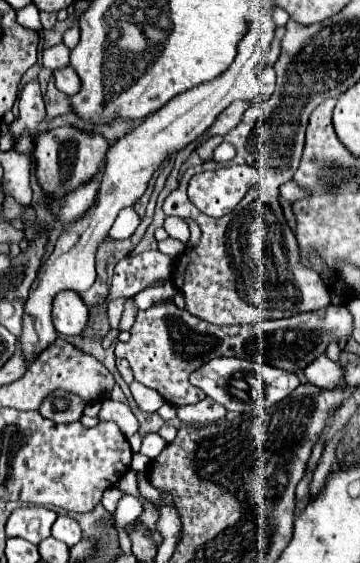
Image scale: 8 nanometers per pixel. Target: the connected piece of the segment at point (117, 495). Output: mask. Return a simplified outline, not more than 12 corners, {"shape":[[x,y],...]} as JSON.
{"shape":[[111,487],[103,495],[103,507],[115,513],[119,499],[121,489]]}

